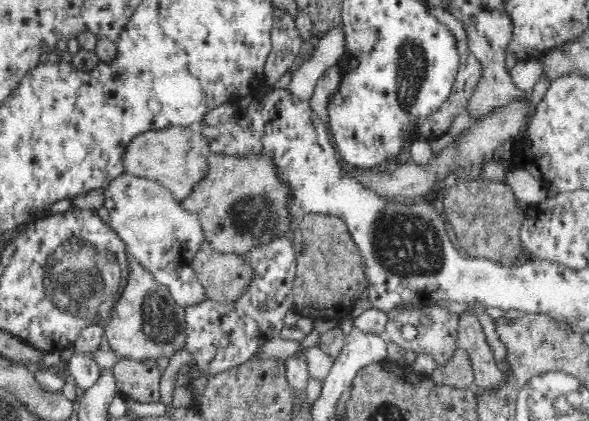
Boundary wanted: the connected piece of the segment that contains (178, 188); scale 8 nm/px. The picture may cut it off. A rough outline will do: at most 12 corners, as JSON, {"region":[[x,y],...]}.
{"region":[[197,128],[137,135],[125,173],[181,202],[209,172]]}

